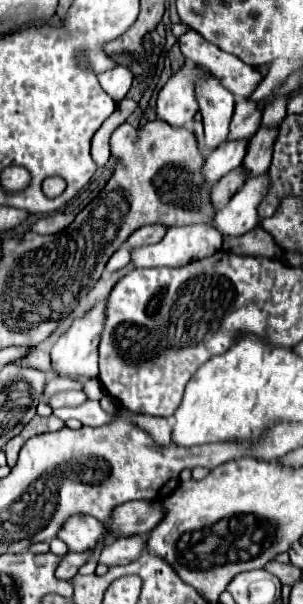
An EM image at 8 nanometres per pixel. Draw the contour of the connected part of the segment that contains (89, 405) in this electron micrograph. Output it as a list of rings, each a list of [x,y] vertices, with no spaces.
[[[85,400],[81,406],[73,406],[73,408],[57,408],[57,410],[53,410],[53,414],[61,420],[77,418],[85,426],[103,426],[103,424],[115,420],[115,416],[109,416],[107,412],[103,412],[99,402],[95,402],[95,400]]]

